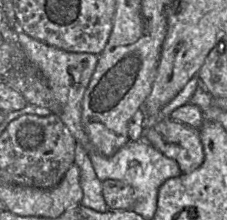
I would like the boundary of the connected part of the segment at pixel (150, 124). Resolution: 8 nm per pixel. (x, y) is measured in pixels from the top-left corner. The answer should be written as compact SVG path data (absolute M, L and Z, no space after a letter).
M171 119L147 121L142 140L175 160L183 173L191 173L204 162L199 129Z

